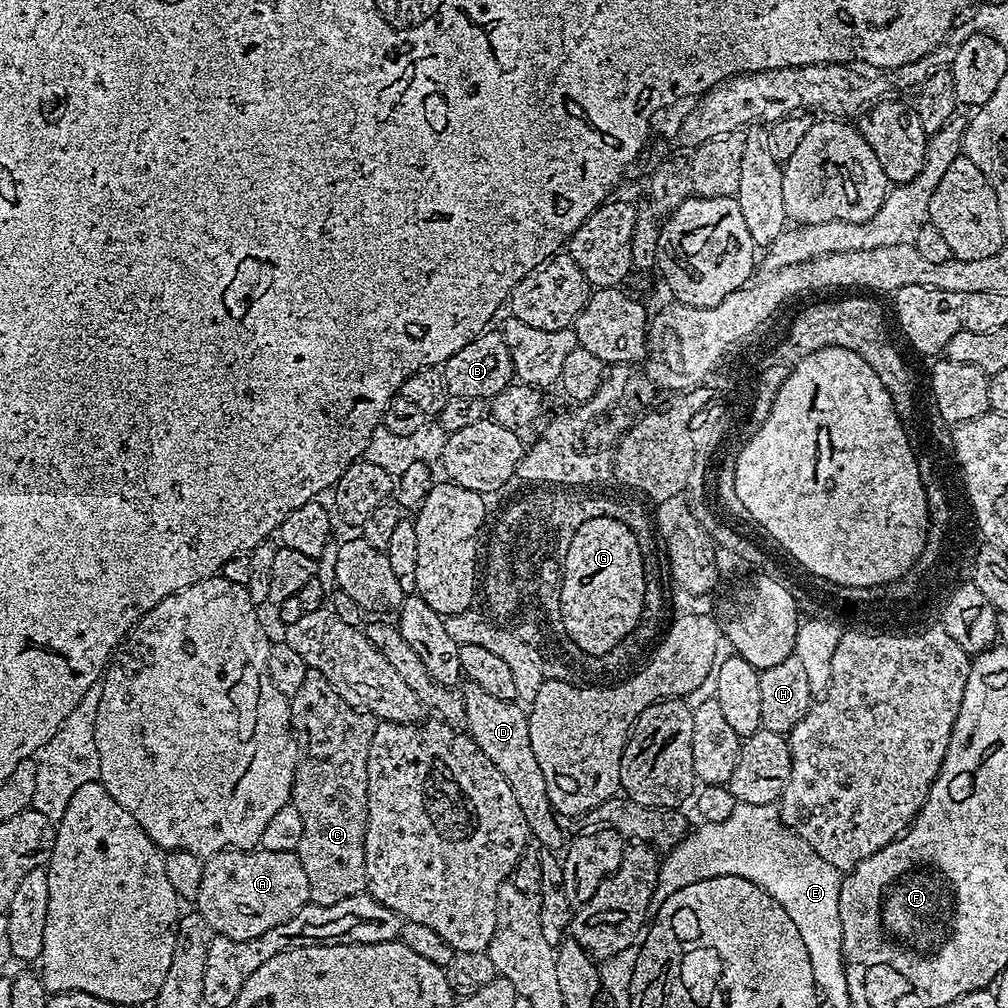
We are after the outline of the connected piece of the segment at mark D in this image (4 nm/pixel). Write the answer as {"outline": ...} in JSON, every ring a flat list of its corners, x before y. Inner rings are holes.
{"outline":[[465,683,463,687,463,723,466,725,468,735,486,754,486,758,490,758,490,762,494,762,494,766,502,770,506,782,510,782,510,790,514,790,514,798,518,798,518,806,522,806,522,814,526,814,529,833,535,839,537,836,541,840,539,843,545,849,559,849,561,847,559,822,561,821,557,813,552,811,552,803,546,794,546,778,542,778,538,758,534,758,534,746,530,746,528,712,520,709,519,703,494,698,494,694,486,694,486,690,482,690,482,686,477,684]]}

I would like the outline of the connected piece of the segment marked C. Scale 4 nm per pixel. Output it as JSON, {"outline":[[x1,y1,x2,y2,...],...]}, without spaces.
{"outline":[[308,669,306,679,302,681,302,687,298,694,290,697,288,705,290,714,292,738,296,742,296,769,292,779,292,799,290,803,298,810,302,818,302,842,296,847,296,857,302,862,302,870,306,870,306,882,310,882,309,901,318,906,334,906,334,902,342,902,345,898,354,898,358,893,365,891,368,887,368,875,366,874,366,858,364,857,364,839,366,838,366,826,368,825,368,751,372,741,372,730,374,718,369,712,361,712,358,708,351,708,345,700,340,697,338,690,318,674,318,670]]}

